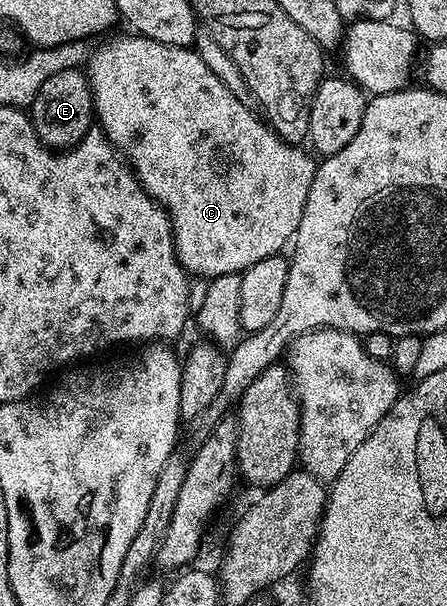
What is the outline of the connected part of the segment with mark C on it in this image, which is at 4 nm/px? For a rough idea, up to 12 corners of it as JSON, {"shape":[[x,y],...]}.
{"shape":[[196,49],[90,53],[95,122],[208,280],[281,254],[314,155]]}

